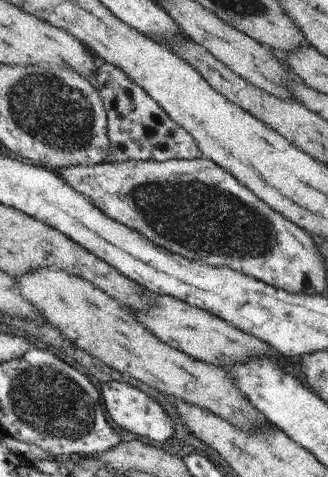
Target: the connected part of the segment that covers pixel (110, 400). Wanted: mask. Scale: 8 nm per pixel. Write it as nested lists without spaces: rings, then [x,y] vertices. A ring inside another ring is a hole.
[[[108,382],[101,384],[102,397],[105,398],[106,412],[110,414],[110,419],[113,424],[118,425],[120,428],[136,434],[136,436],[142,436],[142,438],[148,438],[152,442],[164,442],[172,436],[174,432],[174,424],[170,420],[170,416],[164,412],[164,408],[152,400],[148,394],[144,394],[142,390],[134,388],[126,382]]]

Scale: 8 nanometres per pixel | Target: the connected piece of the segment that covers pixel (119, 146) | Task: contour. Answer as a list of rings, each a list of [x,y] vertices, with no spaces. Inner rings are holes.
[[[105,63],[95,72],[94,86],[108,114],[109,155],[103,163],[144,163],[171,159],[195,160],[203,156],[194,138],[166,114],[165,110],[137,86],[121,69]]]

